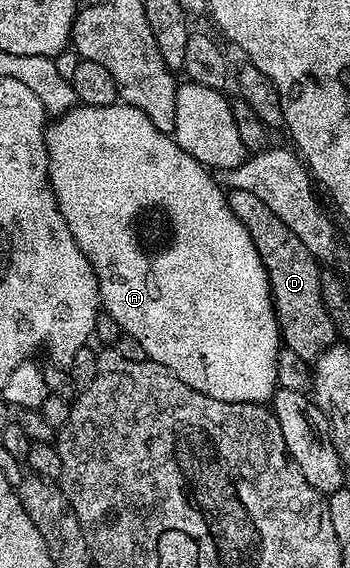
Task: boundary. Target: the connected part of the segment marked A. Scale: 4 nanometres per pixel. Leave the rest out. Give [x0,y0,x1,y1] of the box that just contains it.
[46,103,280,405]

